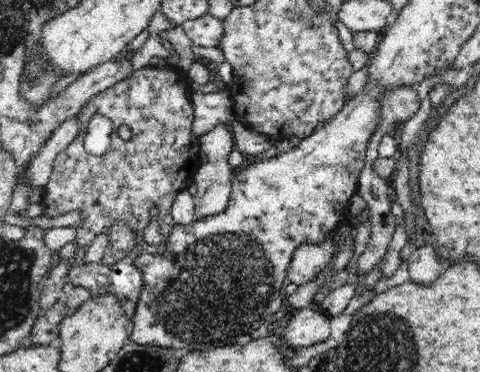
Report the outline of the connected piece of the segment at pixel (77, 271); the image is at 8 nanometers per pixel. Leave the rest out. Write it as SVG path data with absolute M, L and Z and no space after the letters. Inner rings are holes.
M154 63L151 66L140 68L134 74L122 82L118 82L114 87L108 88L105 92L92 96L90 101L81 107L79 118L80 129L78 136L55 158L51 180L45 187L45 194L42 198L43 215L54 218L62 216L71 210L81 210L85 219L83 223L75 227L76 254L72 259L72 268L68 276L64 278L65 283L91 289L97 294L113 294L123 306L127 318L132 319L136 304L143 287L143 274L132 262L122 258L114 264L104 265L102 262L84 264L84 256L88 252L91 241L95 236L105 232L108 226L112 226L116 220L123 220L130 228L140 230L150 222L150 208L158 209L157 219L164 240L170 236L170 228L174 228L177 222L171 215L172 205L176 195L183 190L187 190L189 180L201 167L201 150L198 136L193 131L193 121L195 118L193 104L191 101L192 89L190 89L190 79L178 66L169 66L164 63ZM95 115L104 116L112 121L114 128L111 134L111 144L108 150L101 155L90 154L83 145L84 137L88 130L88 122ZM122 125L128 126L132 135L128 140L123 140L118 136L118 128Z

